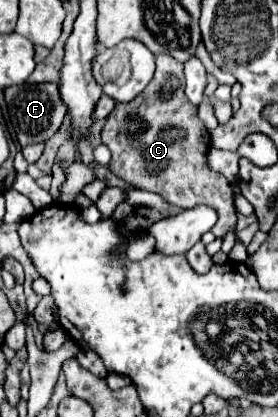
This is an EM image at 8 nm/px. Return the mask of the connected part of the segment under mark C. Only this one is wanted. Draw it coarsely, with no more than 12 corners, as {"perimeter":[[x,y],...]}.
{"perimeter":[[183,65],[153,81],[101,131],[109,169],[175,207],[237,223],[231,187],[207,167],[209,131]]}

